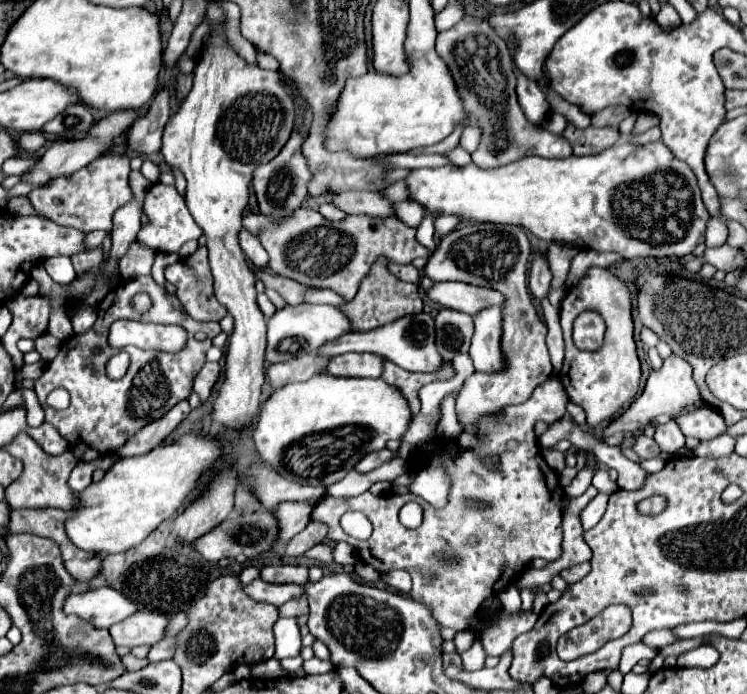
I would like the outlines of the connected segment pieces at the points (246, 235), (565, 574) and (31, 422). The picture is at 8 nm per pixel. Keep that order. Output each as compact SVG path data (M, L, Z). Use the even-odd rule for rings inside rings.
M241 229L241 233L239 233L239 243L241 243L243 253L249 257L249 261L251 261L257 269L267 267L269 255L267 255L267 251L263 249L263 245L259 243L259 239L257 239L255 235L251 235L247 229Z
M581 563L581 565L575 565L575 567L569 567L569 569L561 571L559 575L561 575L567 583L577 583L577 581L581 581L589 571L591 571L591 565L589 565L589 563Z
M23 389L25 397L25 409L27 409L27 425L29 427L39 427L45 421L43 407L37 403L37 395L33 389Z

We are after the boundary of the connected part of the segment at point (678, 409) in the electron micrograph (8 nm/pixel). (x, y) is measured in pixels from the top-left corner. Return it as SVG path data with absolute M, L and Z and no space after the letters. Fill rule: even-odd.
M669 355L669 357L663 361L663 367L661 367L661 369L651 371L643 393L633 401L633 405L631 405L619 419L615 419L615 421L603 431L603 435L615 435L615 433L631 435L631 433L643 431L647 425L655 423L655 419L657 419L659 415L677 417L677 415L681 415L687 407L695 407L695 411L697 411L697 409L703 409L703 407L707 407L707 405L705 405L705 401L701 399L699 387L697 387L695 381L693 381L693 369L691 369L691 365L689 365L687 361L683 361L681 357L677 357L677 355Z

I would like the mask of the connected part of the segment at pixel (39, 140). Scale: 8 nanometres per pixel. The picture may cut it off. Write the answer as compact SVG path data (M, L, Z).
M33 131L33 133L25 133L19 137L19 147L25 151L25 153L37 153L39 147L43 147L45 143L45 137L41 131Z

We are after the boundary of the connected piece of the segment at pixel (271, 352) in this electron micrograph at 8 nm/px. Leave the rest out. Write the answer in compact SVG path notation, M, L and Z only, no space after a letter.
M301 303L295 307L287 305L287 307L275 311L275 315L267 323L267 355L265 355L265 359L269 363L281 363L281 361L295 359L303 353L315 355L321 345L335 341L341 335L351 333L351 331L353 329L351 329L349 317L333 305L311 305L311 303Z

